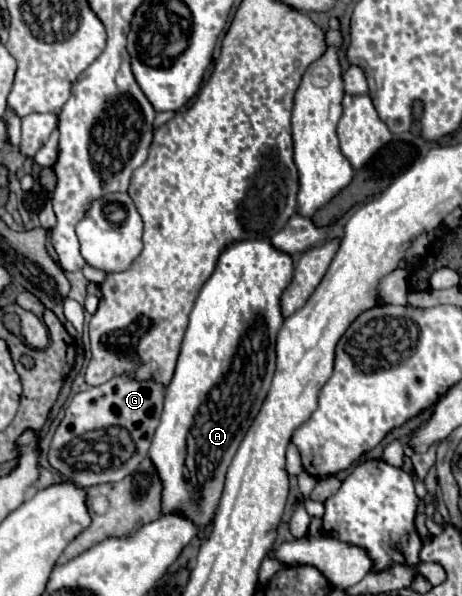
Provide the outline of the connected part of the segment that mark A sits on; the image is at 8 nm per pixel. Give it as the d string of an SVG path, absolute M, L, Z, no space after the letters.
M245 240L225 248L225 252L219 256L213 276L201 288L189 316L189 328L183 338L177 368L167 386L161 422L155 430L149 450L149 458L163 480L161 514L183 508L183 516L191 516L191 522L199 524L199 530L213 522L225 486L227 468L243 436L247 434L247 428L259 414L259 408L271 386L275 372L275 336L283 324L281 294L287 290L291 280L291 256L273 248L269 240Z

